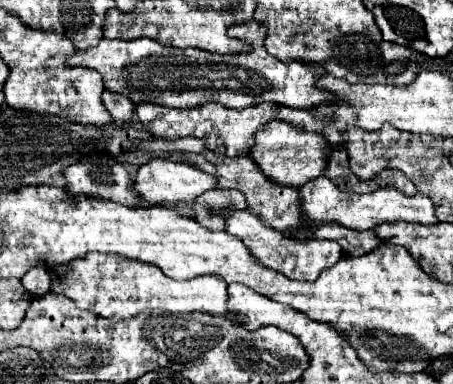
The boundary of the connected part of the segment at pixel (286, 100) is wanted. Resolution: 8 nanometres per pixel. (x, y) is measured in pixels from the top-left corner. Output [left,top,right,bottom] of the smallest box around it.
[67,20,331,110]

